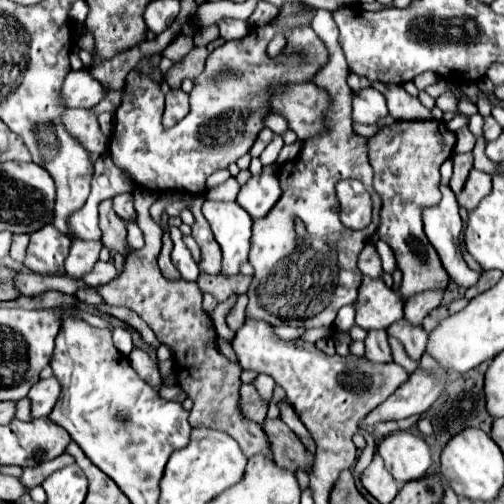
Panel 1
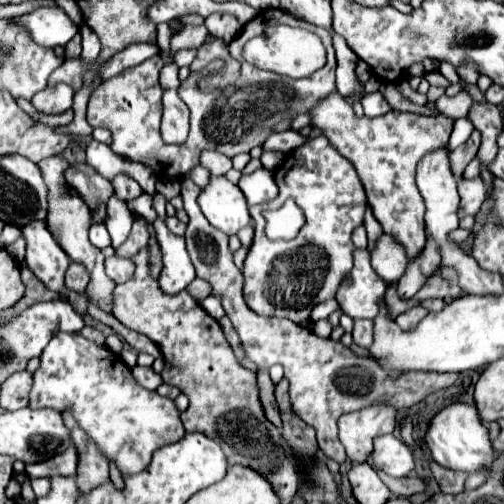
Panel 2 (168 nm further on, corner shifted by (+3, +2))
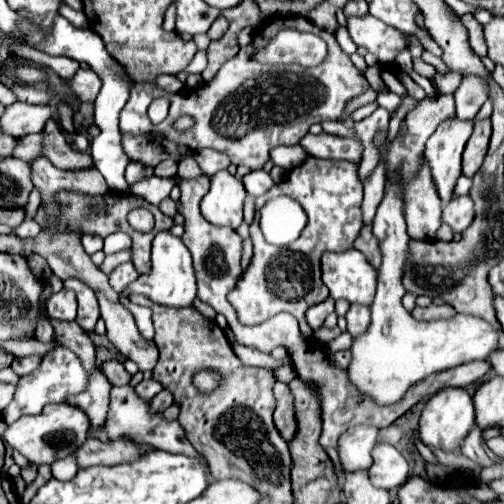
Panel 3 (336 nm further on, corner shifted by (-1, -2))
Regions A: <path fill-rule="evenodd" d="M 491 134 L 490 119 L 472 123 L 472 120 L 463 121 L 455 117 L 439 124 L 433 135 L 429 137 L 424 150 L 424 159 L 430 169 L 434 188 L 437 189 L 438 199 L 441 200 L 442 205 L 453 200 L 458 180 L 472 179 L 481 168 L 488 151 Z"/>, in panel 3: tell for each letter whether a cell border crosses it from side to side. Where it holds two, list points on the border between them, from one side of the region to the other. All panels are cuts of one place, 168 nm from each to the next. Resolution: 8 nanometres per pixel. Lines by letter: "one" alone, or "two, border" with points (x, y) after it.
A: two, border (474, 123), (461, 154), (461, 174), (463, 177)

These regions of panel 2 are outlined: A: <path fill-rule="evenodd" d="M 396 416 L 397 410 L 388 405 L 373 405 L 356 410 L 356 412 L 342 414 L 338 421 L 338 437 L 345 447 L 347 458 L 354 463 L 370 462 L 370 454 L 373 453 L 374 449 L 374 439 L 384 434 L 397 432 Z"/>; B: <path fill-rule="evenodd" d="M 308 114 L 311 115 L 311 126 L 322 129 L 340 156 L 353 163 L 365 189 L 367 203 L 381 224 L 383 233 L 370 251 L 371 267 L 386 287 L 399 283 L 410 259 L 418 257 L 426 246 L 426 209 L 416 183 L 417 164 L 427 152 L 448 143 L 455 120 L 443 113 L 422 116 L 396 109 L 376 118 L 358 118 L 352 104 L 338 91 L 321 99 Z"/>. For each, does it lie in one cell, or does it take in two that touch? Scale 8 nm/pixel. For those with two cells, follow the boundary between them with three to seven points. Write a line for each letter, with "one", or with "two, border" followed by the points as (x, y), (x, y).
A: one
B: two, border (383, 232), (388, 232), (401, 244), (405, 255), (409, 259)

